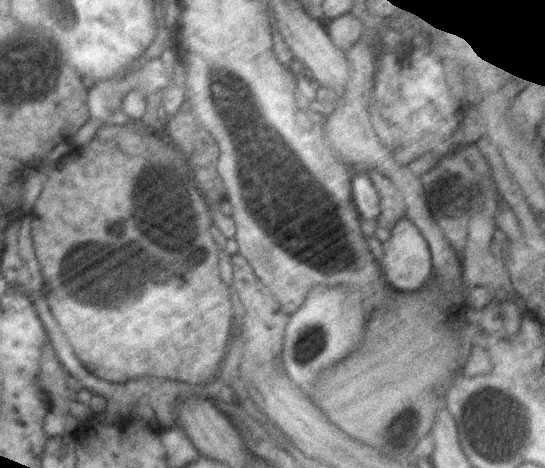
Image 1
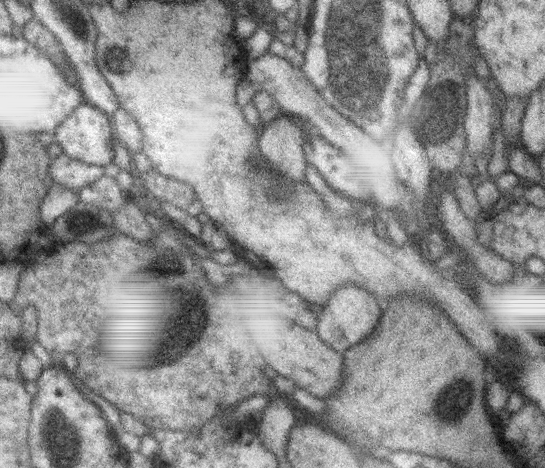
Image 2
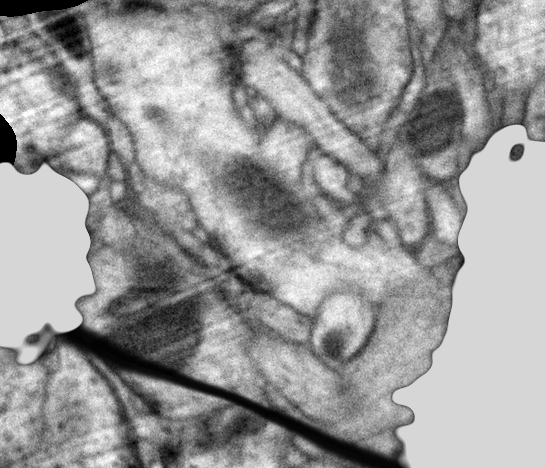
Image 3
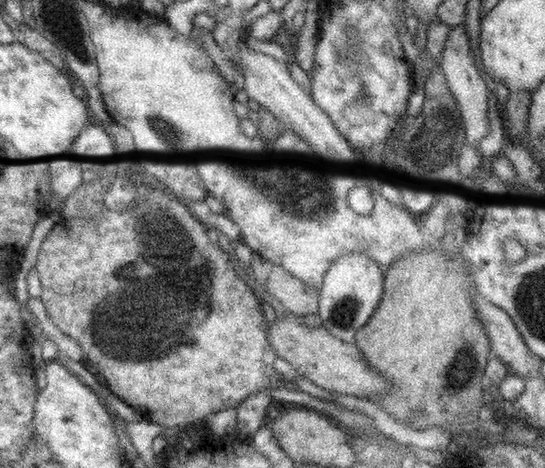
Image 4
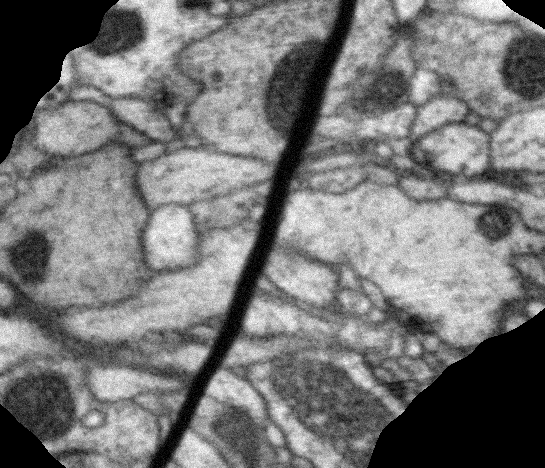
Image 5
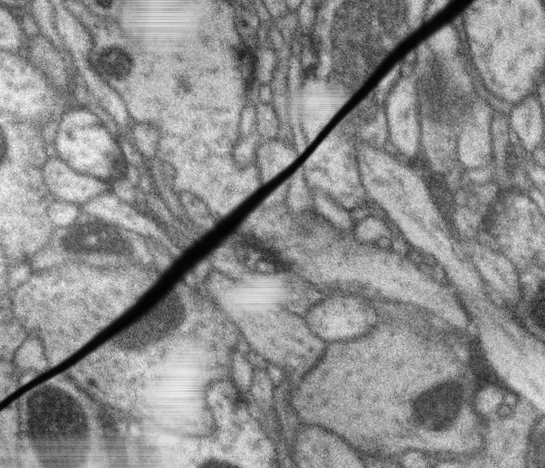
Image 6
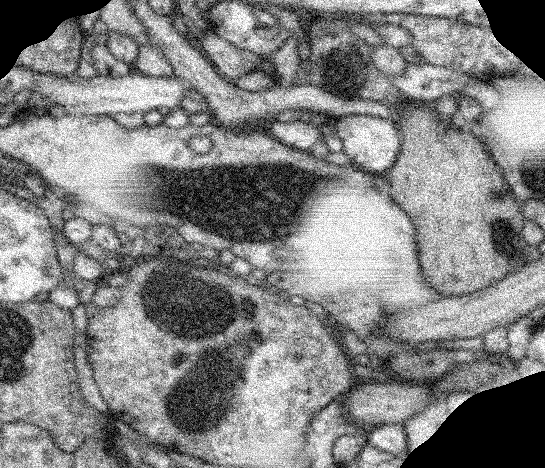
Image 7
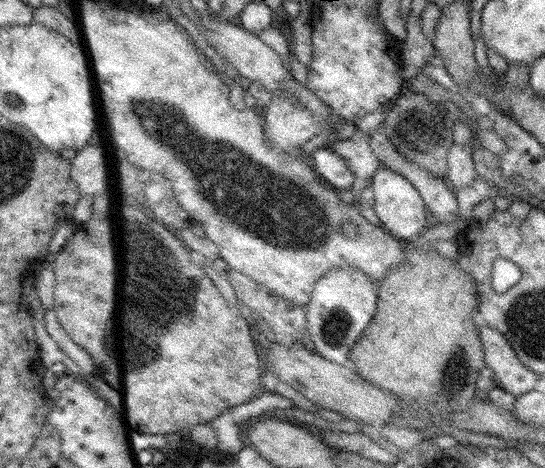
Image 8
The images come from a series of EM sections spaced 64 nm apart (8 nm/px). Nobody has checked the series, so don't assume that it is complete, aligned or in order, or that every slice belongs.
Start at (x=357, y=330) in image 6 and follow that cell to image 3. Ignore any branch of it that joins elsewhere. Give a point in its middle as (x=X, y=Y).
(x=344, y=323)

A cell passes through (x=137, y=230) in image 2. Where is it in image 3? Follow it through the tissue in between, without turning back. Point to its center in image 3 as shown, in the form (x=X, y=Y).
(x=116, y=228)

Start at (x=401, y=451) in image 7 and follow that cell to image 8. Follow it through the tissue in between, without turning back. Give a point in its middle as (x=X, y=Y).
(x=248, y=458)

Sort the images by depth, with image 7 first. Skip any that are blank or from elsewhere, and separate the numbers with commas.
7, 1, 8, 4, 3, 2, 5, 6

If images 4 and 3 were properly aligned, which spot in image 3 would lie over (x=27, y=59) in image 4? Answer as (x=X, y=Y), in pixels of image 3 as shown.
(x=20, y=58)

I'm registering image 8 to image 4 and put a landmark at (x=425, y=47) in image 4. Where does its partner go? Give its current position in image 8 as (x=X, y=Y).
(x=418, y=33)

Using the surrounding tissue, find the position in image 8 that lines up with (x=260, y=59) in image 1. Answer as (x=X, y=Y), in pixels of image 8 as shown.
(x=186, y=78)

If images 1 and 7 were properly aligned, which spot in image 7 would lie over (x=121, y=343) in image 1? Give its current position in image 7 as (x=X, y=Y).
(x=272, y=420)

